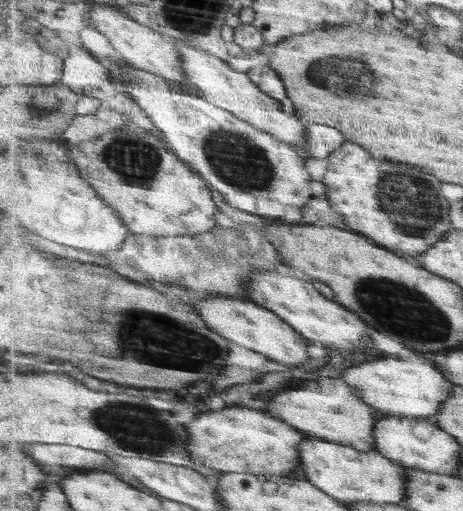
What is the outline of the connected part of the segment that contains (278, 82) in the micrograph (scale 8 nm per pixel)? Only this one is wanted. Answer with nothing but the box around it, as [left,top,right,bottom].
[247,65,297,115]

